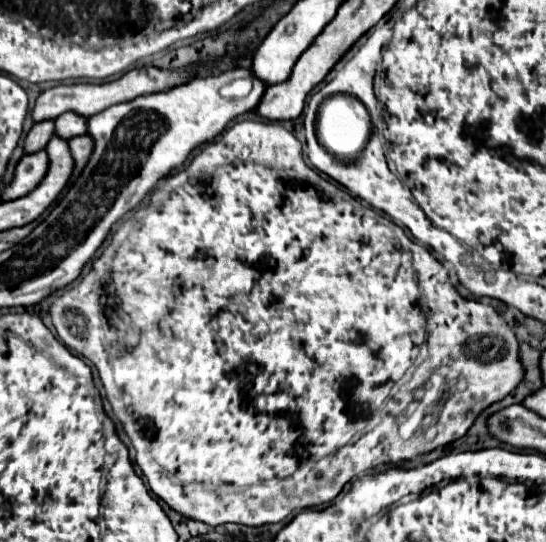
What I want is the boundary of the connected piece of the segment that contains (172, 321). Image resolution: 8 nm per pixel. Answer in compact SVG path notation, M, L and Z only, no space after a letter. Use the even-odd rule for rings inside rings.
M237 122L205 146L207 148L203 148L187 168L169 176L163 186L153 192L149 206L141 208L135 216L123 222L107 250L103 250L103 254L93 262L95 268L81 280L79 286L61 294L49 310L63 344L73 348L97 368L115 419L125 428L137 452L135 462L143 470L149 488L173 510L211 526L227 522L245 526L281 522L293 510L331 502L345 482L357 478L373 466L417 458L433 448L461 438L483 408L505 398L521 382L523 366L519 362L517 336L507 322L491 306L459 296L447 278L447 270L427 252L425 246L409 240L397 224L351 198L339 184L323 178L313 168L307 168L301 156L301 142L289 130L265 122ZM105 256L111 256L111 262L103 262ZM415 264L427 264L427 270L433 268L435 274L441 274L441 288L435 288L435 274L427 274L425 268L417 274ZM417 346L419 355L408 386L401 386L387 400L381 422L371 432L365 432L369 416L381 408L393 382L397 382L413 364ZM343 468L353 468L353 472L339 478Z

